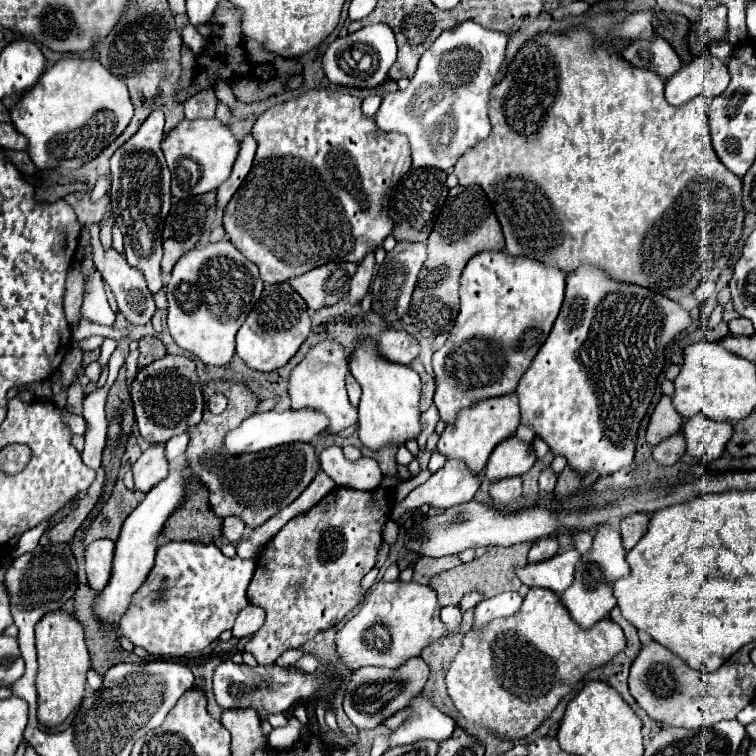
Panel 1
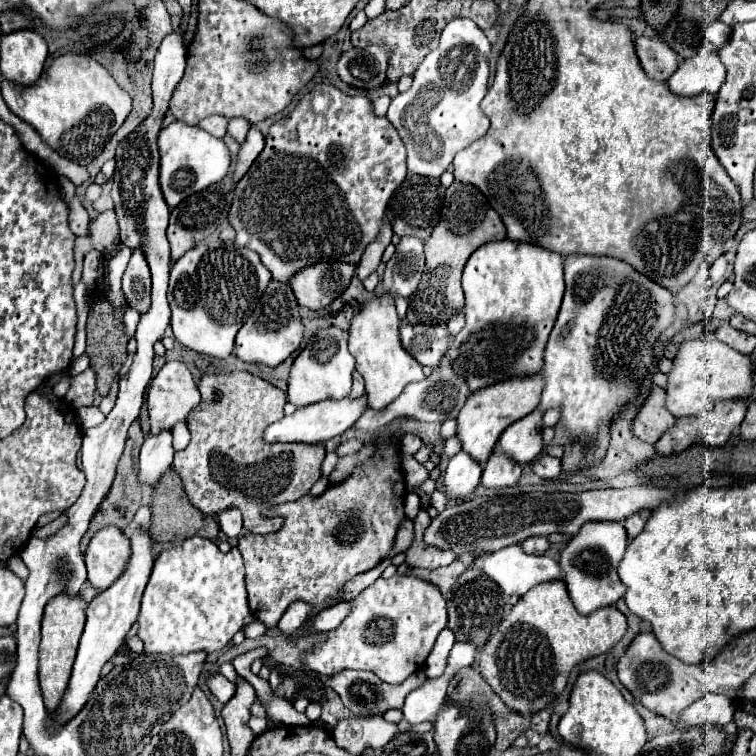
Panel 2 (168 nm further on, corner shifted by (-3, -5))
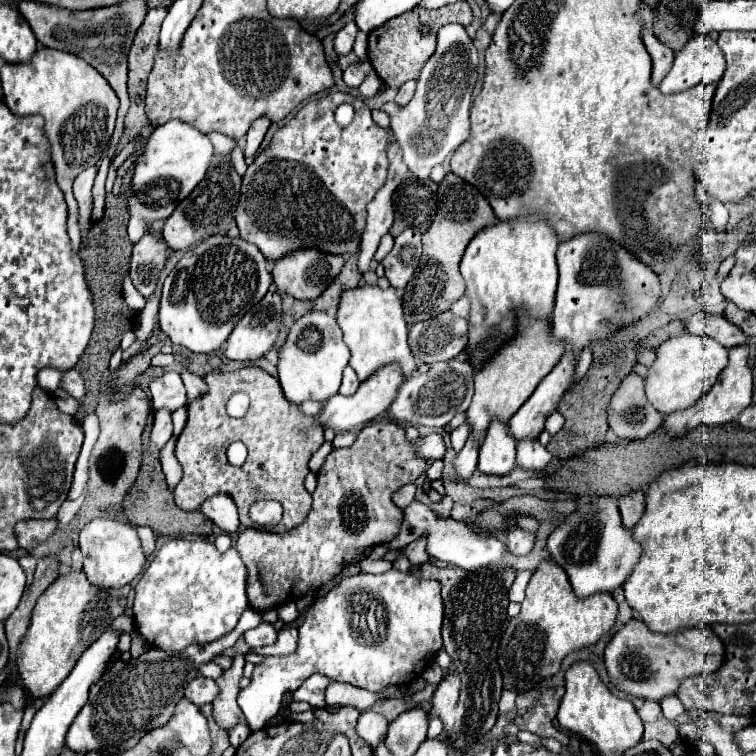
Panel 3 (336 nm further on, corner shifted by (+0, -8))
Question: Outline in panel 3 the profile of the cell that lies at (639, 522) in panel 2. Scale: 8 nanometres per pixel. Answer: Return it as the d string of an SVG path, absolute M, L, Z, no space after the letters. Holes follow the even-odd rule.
M630 493L630 495L622 495L618 497L618 505L620 505L620 513L622 513L622 521L626 529L632 529L638 519L642 517L644 509L646 509L646 501L644 501L644 493Z

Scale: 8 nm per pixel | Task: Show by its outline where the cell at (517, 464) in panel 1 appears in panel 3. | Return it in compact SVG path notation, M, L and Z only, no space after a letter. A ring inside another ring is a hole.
M566 351L560 357L560 363L544 377L544 381L540 381L530 399L508 421L514 439L536 439L544 431L544 421L550 413L558 409L566 387L576 373L576 365L578 359L572 359L572 351Z

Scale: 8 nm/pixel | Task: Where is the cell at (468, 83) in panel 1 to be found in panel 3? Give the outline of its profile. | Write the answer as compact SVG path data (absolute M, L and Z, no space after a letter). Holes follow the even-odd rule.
M444 25L436 53L424 65L418 89L406 107L384 103L382 109L392 117L392 133L404 153L404 163L418 179L428 179L434 165L442 163L470 135L470 97L476 85L478 53L462 25Z

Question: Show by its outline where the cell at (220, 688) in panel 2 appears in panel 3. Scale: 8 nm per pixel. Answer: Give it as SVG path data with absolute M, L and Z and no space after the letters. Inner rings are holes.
M196 677L192 683L188 683L184 691L184 697L190 699L196 707L212 703L216 695L218 695L218 687L214 679L206 679L206 677Z

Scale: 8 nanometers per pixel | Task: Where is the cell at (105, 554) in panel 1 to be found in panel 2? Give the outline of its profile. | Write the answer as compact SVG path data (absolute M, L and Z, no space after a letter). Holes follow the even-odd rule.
M115 526L101 528L85 552L87 580L97 590L107 590L117 580L129 560L129 538Z

